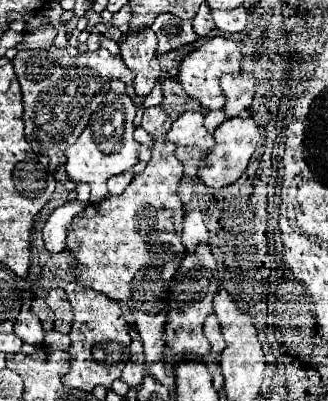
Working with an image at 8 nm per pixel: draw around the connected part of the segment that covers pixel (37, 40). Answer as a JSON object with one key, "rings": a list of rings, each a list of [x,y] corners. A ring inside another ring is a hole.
{"rings":[[[46,26],[46,30],[34,30],[34,32],[26,32],[26,40],[22,44],[16,46],[16,50],[34,50],[34,48],[48,48],[54,44],[54,36],[56,36],[56,28],[54,26]]]}

